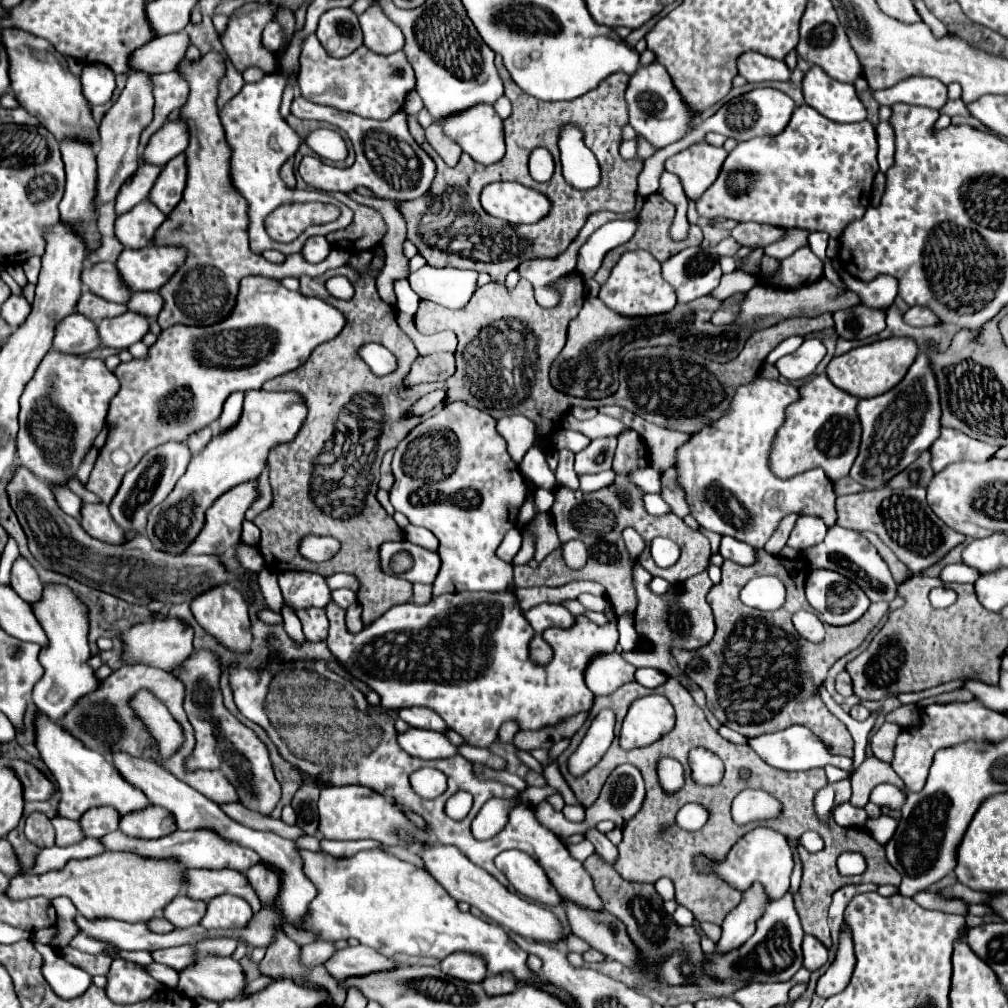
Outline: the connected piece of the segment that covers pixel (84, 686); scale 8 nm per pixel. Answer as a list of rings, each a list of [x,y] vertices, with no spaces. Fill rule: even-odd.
[[[64,585],[44,587],[42,601],[38,601],[32,609],[50,641],[50,645],[40,651],[40,663],[44,667],[44,677],[36,683],[32,691],[32,699],[36,707],[42,713],[46,713],[52,721],[62,721],[64,715],[78,703],[78,699],[82,699],[84,695],[100,687],[100,679],[96,677],[96,671],[88,665],[88,659],[90,659],[88,617],[86,617],[88,609]]]

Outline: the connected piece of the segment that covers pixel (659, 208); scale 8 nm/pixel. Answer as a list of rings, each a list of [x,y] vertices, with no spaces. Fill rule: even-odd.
[[[652,193],[650,197],[646,197],[646,203],[644,203],[644,207],[642,207],[642,211],[640,211],[640,215],[638,215],[638,229],[636,229],[634,237],[632,237],[628,243],[624,243],[624,245],[620,245],[620,247],[616,247],[616,249],[612,249],[612,251],[606,253],[606,257],[604,257],[604,261],[602,261],[602,267],[598,269],[598,273],[594,275],[594,279],[596,279],[596,281],[606,281],[606,279],[610,277],[612,267],[616,265],[616,261],[618,261],[618,259],[622,257],[622,253],[626,253],[626,251],[634,251],[634,249],[640,249],[640,247],[650,247],[650,251],[654,253],[654,257],[662,263],[666,261],[666,259],[670,259],[672,255],[676,255],[678,251],[686,249],[686,247],[698,247],[698,245],[702,243],[702,231],[700,231],[696,225],[690,227],[690,235],[688,235],[688,239],[682,241],[682,243],[676,243],[676,241],[672,241],[672,239],[668,237],[668,229],[670,229],[670,225],[672,225],[674,213],[676,213],[674,205],[668,203],[660,193]]]

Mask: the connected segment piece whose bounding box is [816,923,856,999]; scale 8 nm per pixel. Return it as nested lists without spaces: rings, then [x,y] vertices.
[[[842,923],[836,959],[832,961],[832,965],[828,967],[828,971],[818,979],[816,995],[826,999],[826,997],[832,997],[838,991],[842,991],[848,985],[850,977],[852,977],[854,965],[856,965],[856,957],[854,957],[852,931],[850,931],[850,925],[848,923]]]

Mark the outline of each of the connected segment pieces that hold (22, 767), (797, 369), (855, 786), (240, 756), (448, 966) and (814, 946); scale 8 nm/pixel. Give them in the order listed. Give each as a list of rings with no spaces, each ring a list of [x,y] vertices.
[[[12,759],[8,763],[24,785],[26,801],[46,801],[56,793],[56,785],[42,771],[38,771],[32,763],[22,761],[22,759]]]
[[[806,339],[798,351],[782,357],[776,363],[776,367],[778,367],[780,375],[790,381],[804,379],[814,373],[814,369],[824,359],[824,355],[826,355],[826,347],[820,339]]]
[[[867,756],[864,762],[852,773],[852,799],[856,807],[864,807],[872,790],[881,783],[890,783],[905,790],[904,782],[892,769],[891,764],[880,761],[875,756]]]
[[[208,649],[194,651],[172,675],[184,683],[184,711],[196,731],[196,747],[188,765],[220,769],[226,779],[238,789],[238,803],[250,811],[270,815],[280,801],[280,783],[274,777],[274,769],[268,757],[266,745],[254,735],[252,729],[242,725],[224,705],[220,689],[220,659]]]
[[[458,951],[458,953],[448,955],[446,959],[442,959],[440,967],[444,973],[458,977],[462,981],[484,981],[484,977],[488,975],[486,961],[478,955],[466,953],[466,951]]]
[[[806,935],[802,941],[802,951],[804,951],[804,967],[808,971],[816,971],[818,967],[822,967],[828,959],[828,951],[826,947],[812,935]]]

